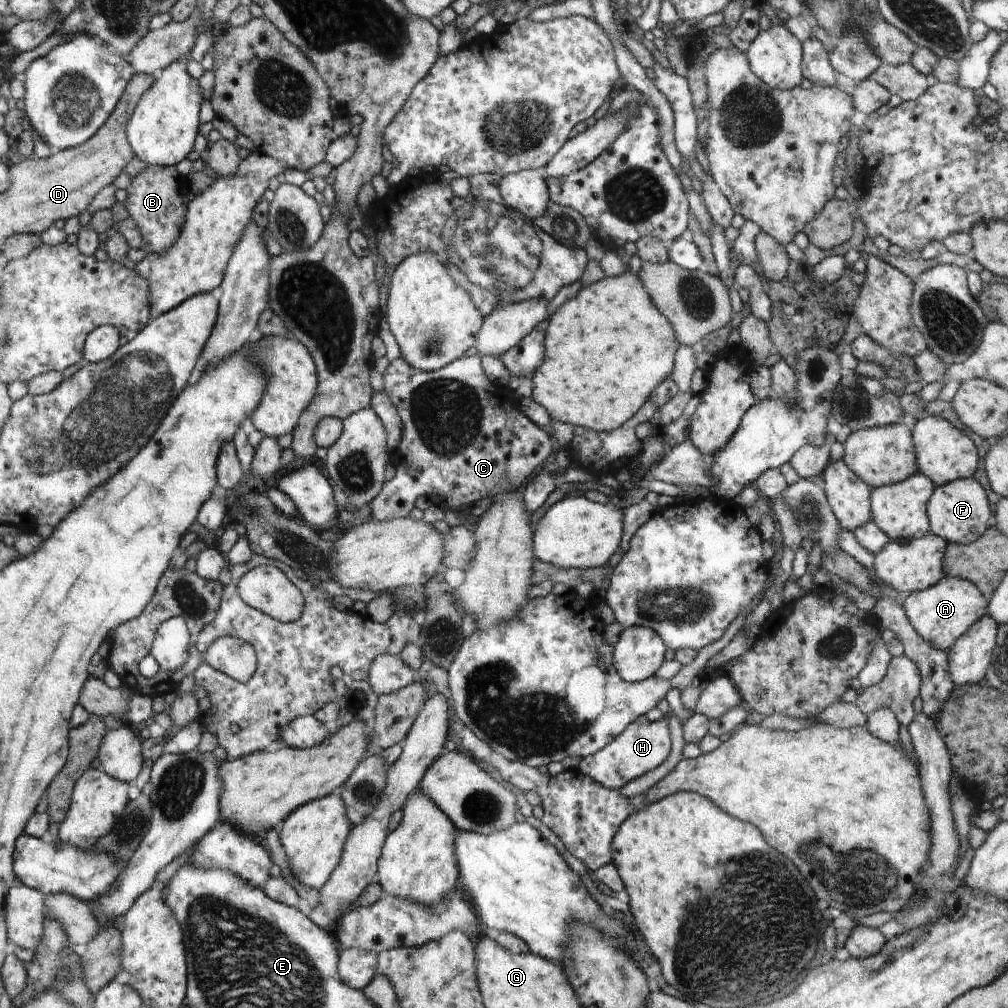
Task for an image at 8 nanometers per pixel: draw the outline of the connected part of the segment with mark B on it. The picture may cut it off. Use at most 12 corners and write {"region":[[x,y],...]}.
{"region":[[150,165],[124,204],[146,254],[172,249],[192,198],[175,165]]}

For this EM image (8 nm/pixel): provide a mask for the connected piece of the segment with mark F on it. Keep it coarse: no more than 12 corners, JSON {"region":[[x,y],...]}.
{"region":[[974,477],[937,486],[931,531],[967,545],[989,527],[992,510]]}

